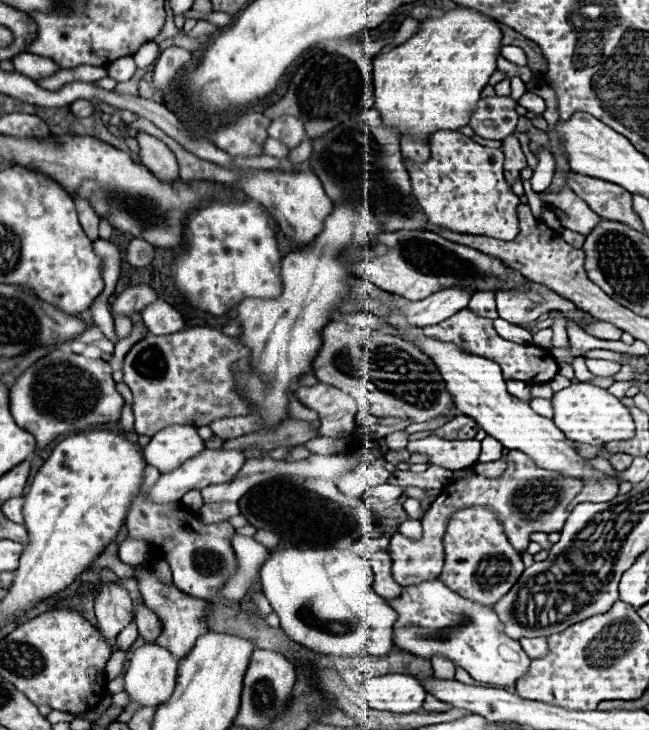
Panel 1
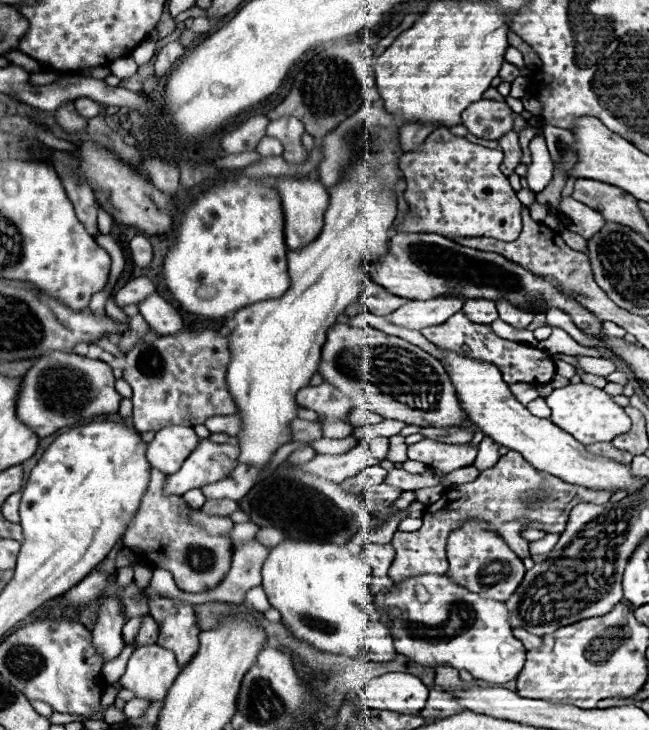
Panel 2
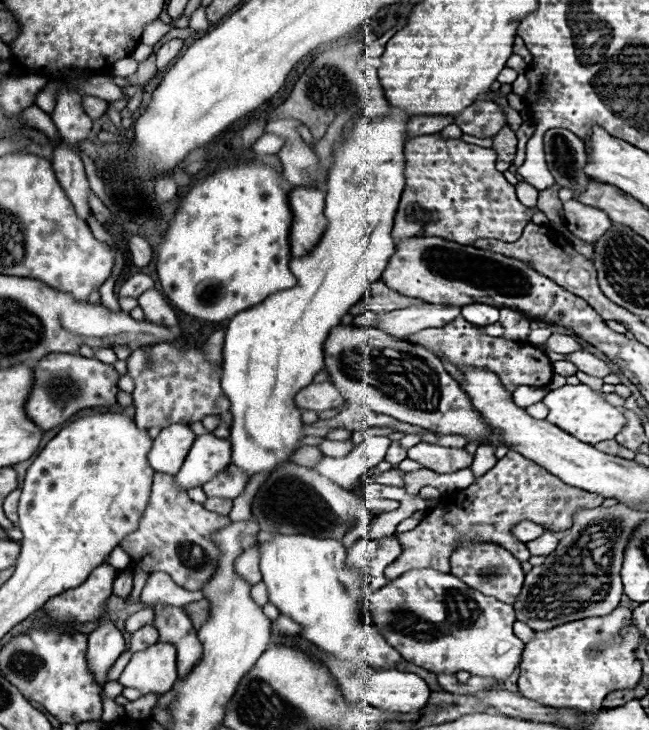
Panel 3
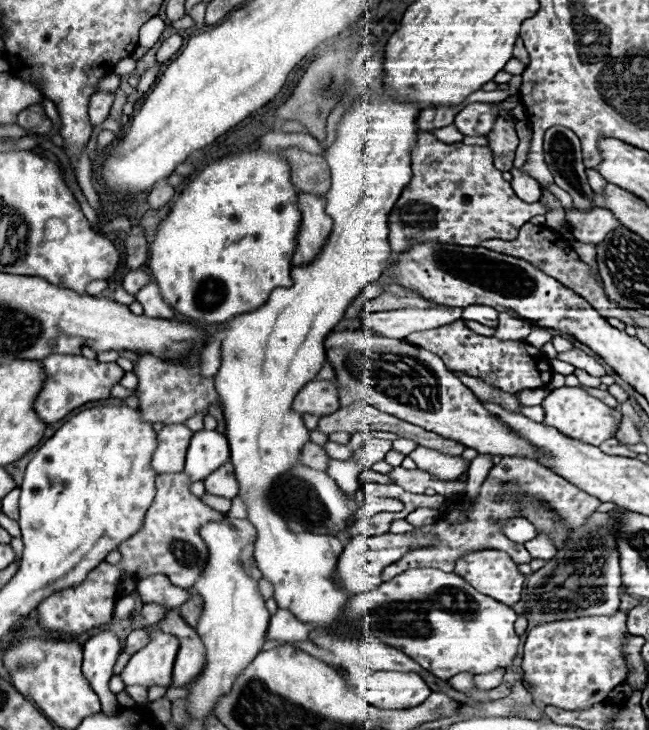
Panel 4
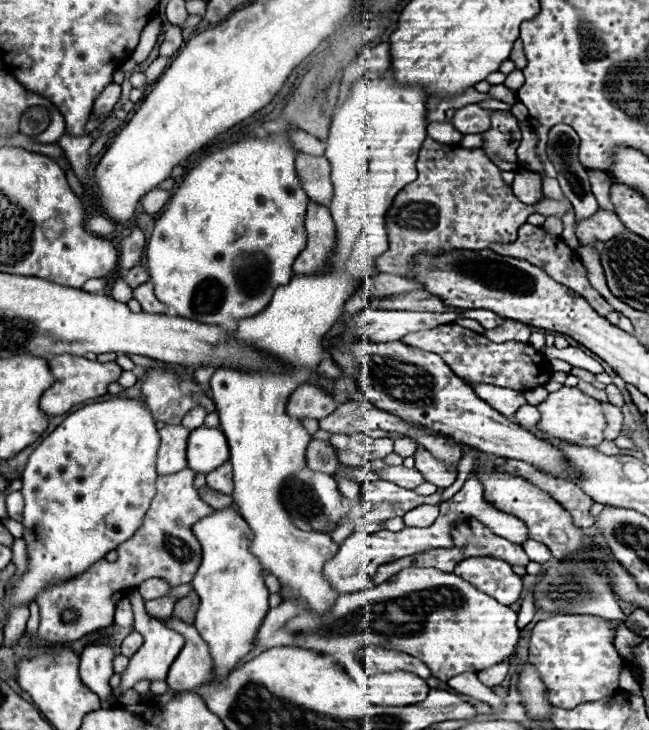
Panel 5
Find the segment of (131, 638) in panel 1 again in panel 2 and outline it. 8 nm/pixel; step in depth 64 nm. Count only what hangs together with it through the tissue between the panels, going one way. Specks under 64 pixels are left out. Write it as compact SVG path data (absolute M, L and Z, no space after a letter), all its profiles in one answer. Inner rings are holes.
M140 616L130 618L130 620L124 624L124 628L122 628L122 640L124 640L126 644L132 642L132 640L136 638L136 634L138 634L138 628L140 628Z

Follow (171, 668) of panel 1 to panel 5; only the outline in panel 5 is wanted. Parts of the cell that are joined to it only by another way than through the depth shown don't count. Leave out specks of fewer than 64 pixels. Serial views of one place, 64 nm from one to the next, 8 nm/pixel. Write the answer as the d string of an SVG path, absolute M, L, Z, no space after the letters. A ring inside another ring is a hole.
M133 589L132 592L128 594L128 598L132 604L134 613L134 630L144 636L144 644L142 644L142 648L130 658L130 664L128 664L128 668L126 668L124 674L122 674L120 688L112 692L112 698L114 698L114 700L118 700L118 696L120 696L124 690L132 688L132 686L134 686L136 682L140 682L140 680L148 680L148 682L166 680L172 662L176 660L178 652L180 652L182 646L184 646L184 638L182 638L178 632L172 632L172 630L168 630L162 622L148 618L148 614L146 614L143 608L145 601L137 589Z

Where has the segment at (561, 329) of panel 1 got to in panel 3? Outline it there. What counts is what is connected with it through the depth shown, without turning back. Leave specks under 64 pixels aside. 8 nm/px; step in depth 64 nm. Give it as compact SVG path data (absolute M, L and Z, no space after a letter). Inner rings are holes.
M554 332L554 334L542 344L542 348L544 348L544 350L558 352L558 354L572 354L572 352L584 350L574 336L568 336L568 334L564 334L564 332Z

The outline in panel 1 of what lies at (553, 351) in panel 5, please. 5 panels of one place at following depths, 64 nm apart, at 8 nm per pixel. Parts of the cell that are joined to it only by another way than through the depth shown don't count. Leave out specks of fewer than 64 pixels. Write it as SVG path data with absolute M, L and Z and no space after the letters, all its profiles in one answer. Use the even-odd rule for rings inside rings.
M588 358L586 366L594 376L614 376L620 370L620 364L610 362L610 360L590 360Z

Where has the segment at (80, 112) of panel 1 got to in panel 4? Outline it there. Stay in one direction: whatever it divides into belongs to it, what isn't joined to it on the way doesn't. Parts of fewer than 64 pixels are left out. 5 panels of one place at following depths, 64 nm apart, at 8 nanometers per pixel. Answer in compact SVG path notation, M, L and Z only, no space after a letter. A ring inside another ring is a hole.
M96 92L96 94L92 96L92 100L88 102L88 112L90 112L90 122L92 122L94 126L106 120L112 102L114 102L114 94Z

